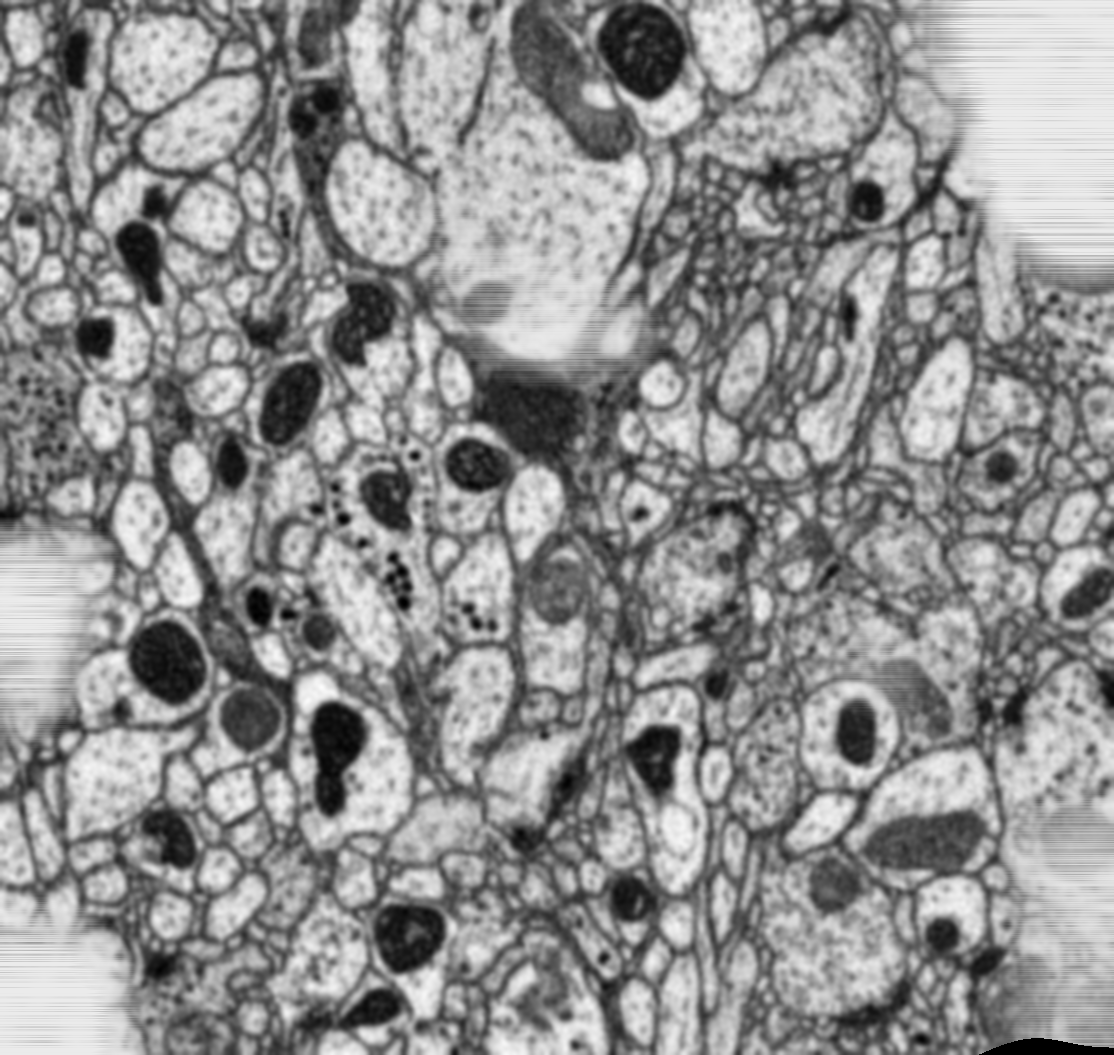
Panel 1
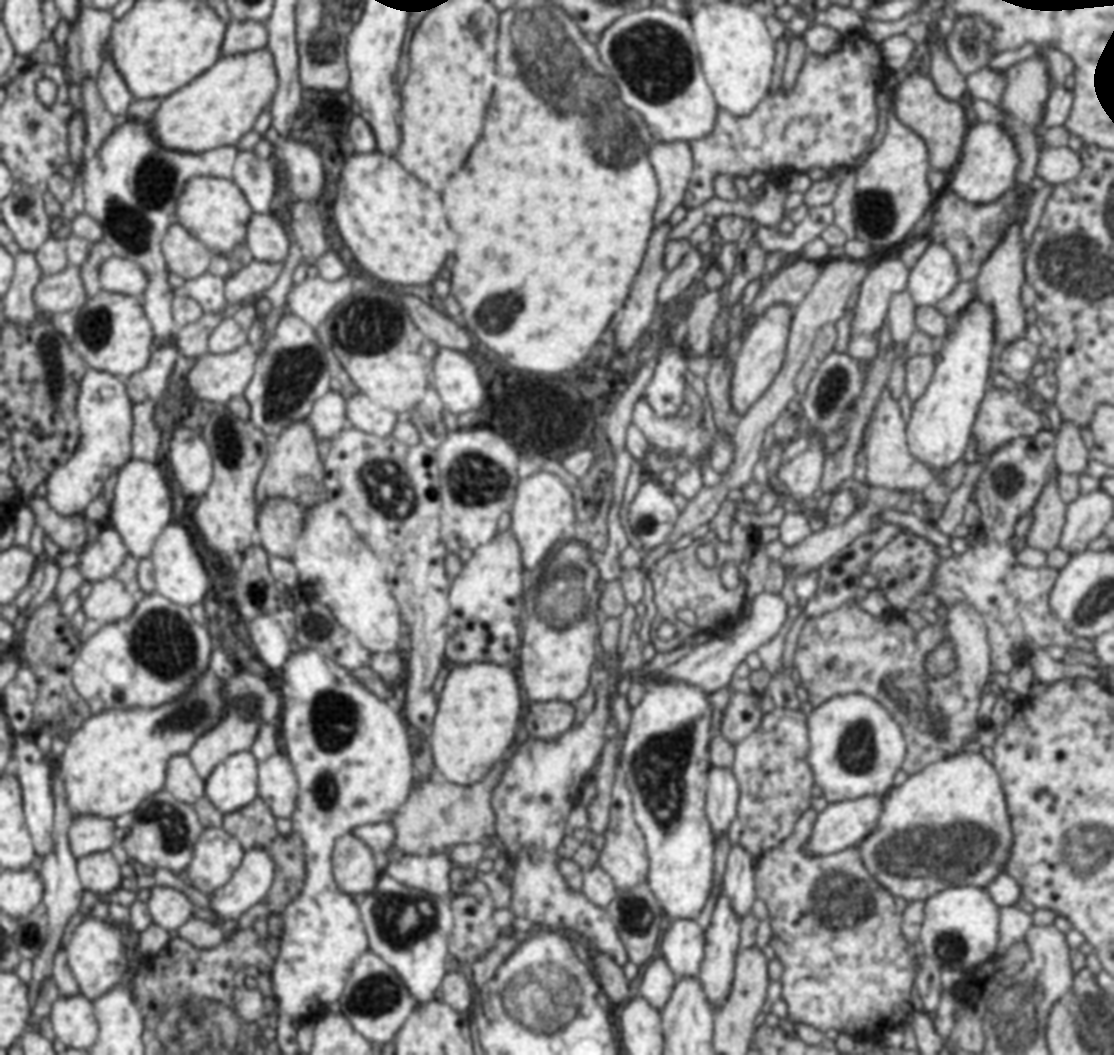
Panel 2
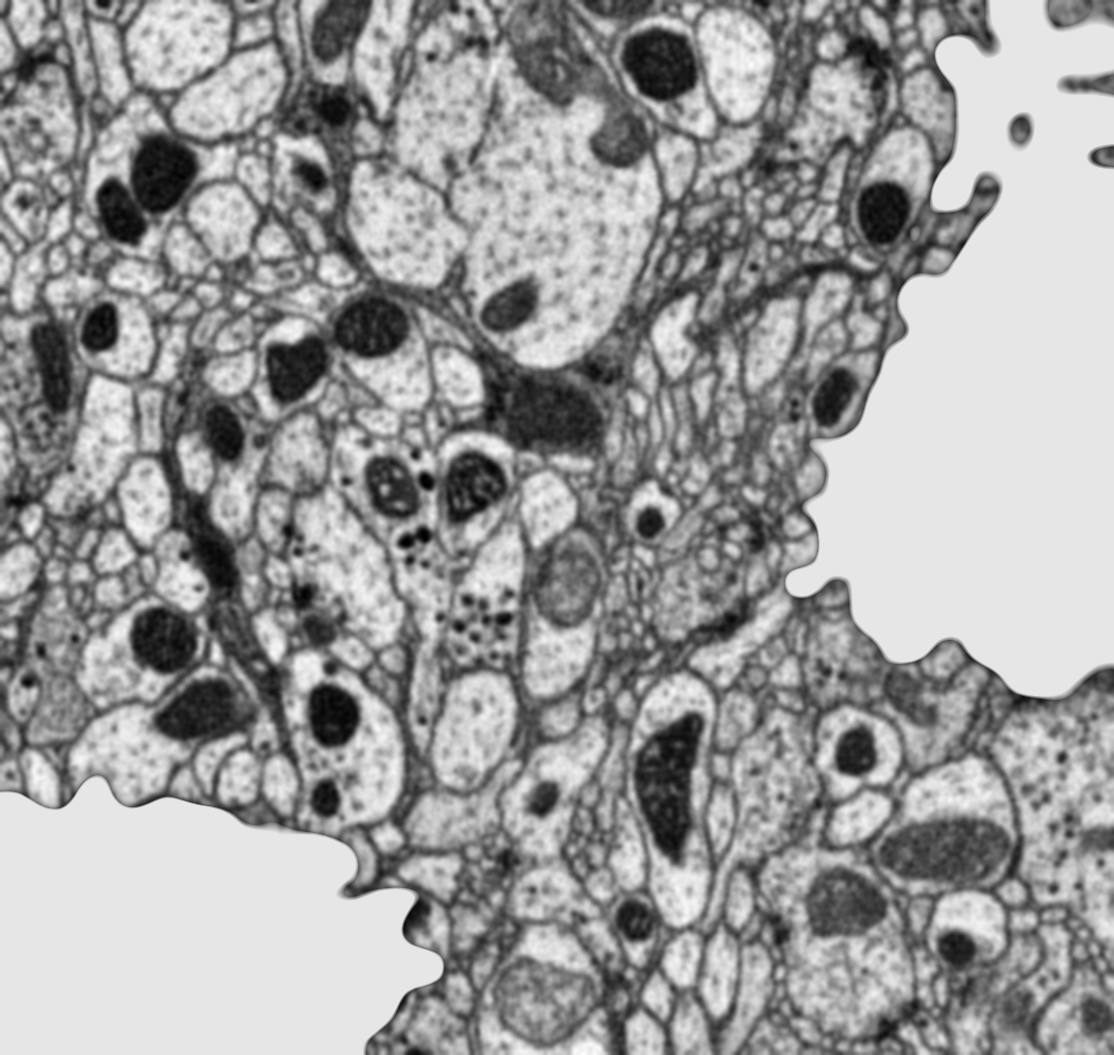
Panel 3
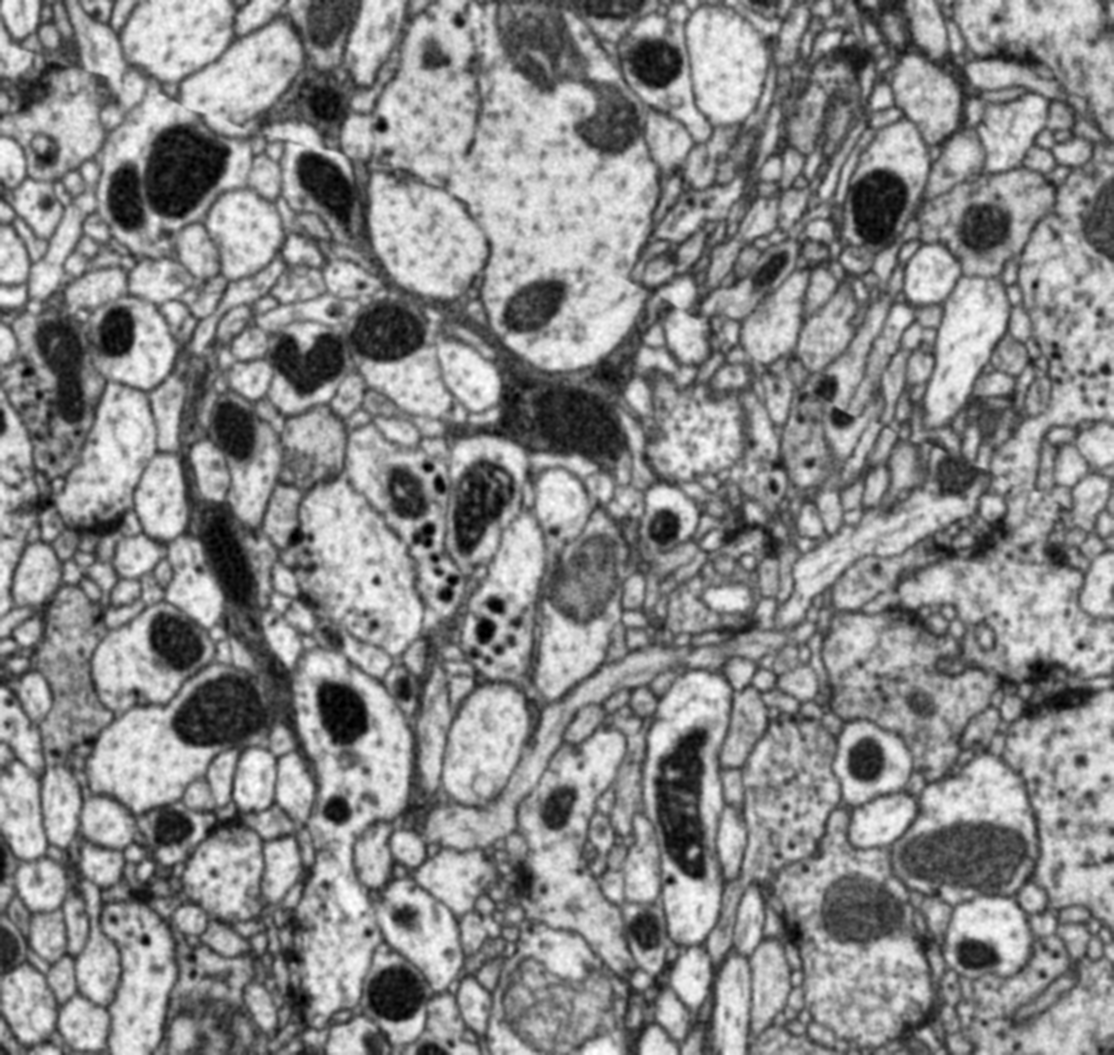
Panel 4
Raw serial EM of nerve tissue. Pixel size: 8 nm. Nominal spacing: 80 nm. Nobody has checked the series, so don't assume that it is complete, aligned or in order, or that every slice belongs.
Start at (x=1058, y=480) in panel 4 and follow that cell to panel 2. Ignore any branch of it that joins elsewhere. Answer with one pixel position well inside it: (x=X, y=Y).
(x=1071, y=455)

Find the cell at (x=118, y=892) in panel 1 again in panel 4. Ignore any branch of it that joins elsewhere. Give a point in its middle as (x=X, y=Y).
(x=105, y=868)

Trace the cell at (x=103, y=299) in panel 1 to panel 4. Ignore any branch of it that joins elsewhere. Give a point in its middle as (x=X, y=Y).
(x=157, y=281)

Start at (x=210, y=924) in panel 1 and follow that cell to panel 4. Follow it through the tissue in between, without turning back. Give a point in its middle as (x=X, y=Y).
(x=283, y=860)

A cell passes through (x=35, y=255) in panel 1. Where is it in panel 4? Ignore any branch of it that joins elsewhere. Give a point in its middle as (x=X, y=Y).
(x=35, y=201)

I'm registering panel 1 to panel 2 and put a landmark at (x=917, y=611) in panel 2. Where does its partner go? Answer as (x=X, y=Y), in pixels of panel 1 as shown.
(x=913, y=600)

